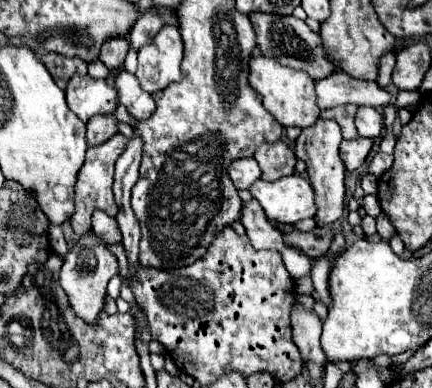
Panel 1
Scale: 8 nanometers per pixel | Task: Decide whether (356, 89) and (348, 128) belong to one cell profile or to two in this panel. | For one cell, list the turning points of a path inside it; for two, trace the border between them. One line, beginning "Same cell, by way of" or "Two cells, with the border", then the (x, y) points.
Two cells, with the border (320, 109), (331, 109), (345, 104), (356, 104), (360, 107)

